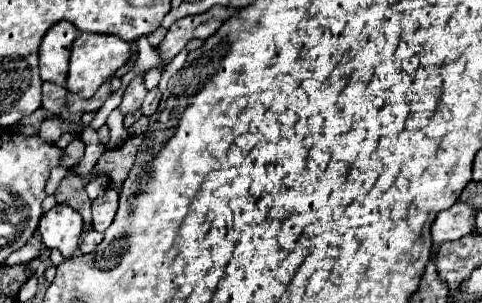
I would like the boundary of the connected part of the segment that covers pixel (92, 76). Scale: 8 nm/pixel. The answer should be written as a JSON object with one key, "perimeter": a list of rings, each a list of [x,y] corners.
{"perimeter":[[[80,33],[80,37],[72,43],[66,89],[70,93],[76,93],[76,95],[84,97],[84,99],[92,97],[96,93],[96,89],[104,83],[104,79],[108,75],[112,75],[118,67],[122,67],[128,61],[128,57],[130,57],[130,43],[124,43],[120,37]]]}

